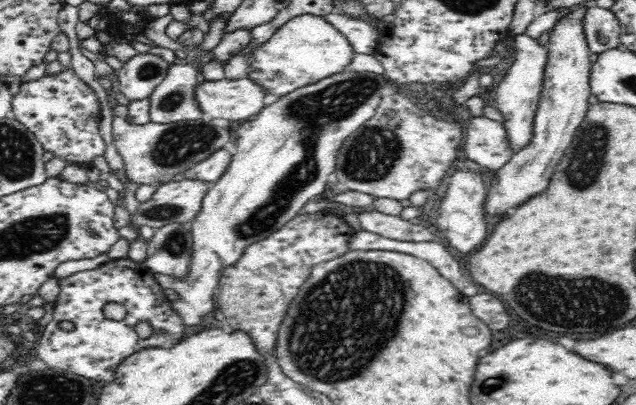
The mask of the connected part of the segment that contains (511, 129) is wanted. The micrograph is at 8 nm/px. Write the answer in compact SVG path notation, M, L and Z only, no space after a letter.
M515 34L515 61L510 67L508 74L496 87L494 99L496 109L502 116L502 125L506 132L506 141L509 150L515 154L528 147L534 134L534 119L540 101L540 94L543 88L544 64L547 63L546 46L540 46L536 39L526 34Z

